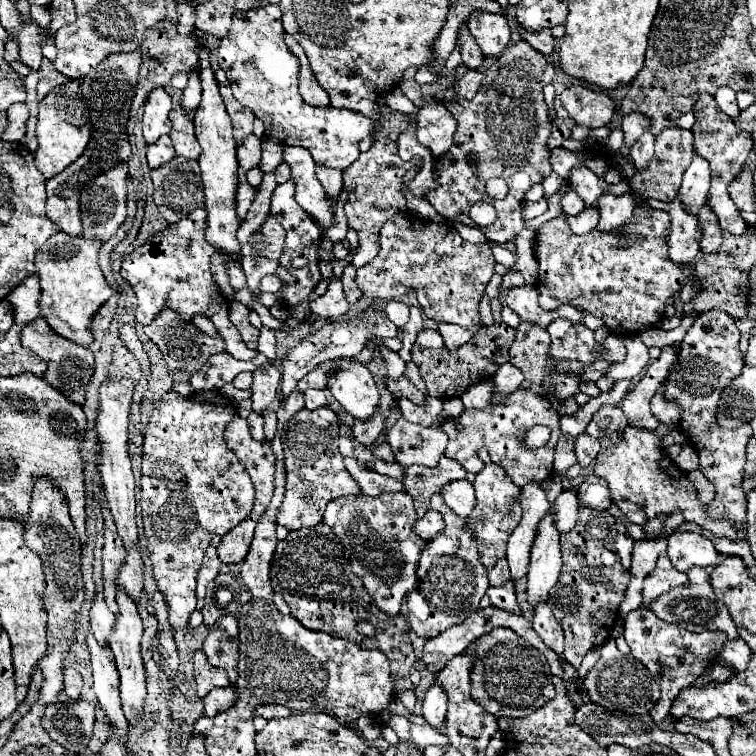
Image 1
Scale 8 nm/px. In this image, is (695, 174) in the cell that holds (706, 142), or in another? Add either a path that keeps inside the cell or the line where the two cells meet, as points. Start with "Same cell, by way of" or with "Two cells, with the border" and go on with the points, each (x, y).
Two cells, with the border (695, 152), (698, 152), (702, 157), (704, 157), (704, 159), (707, 159), (710, 162), (710, 167), (712, 170), (712, 182), (708, 193), (708, 201)

